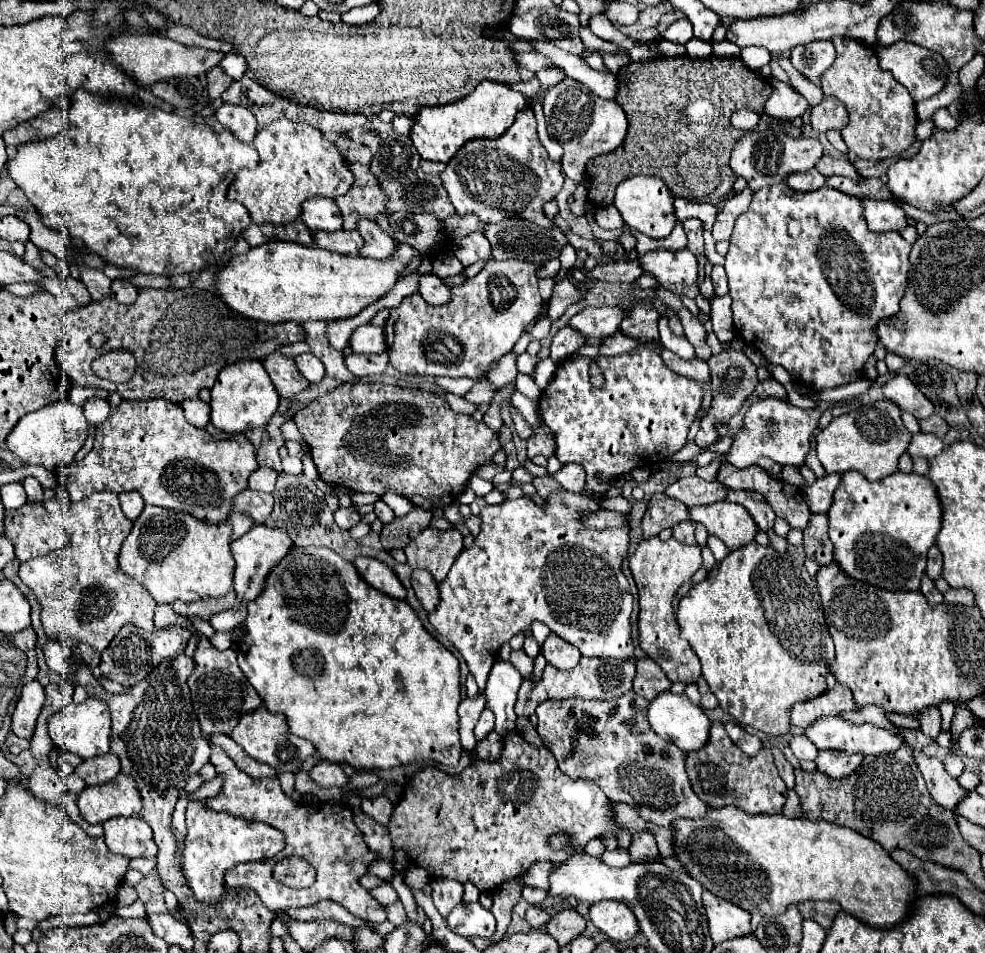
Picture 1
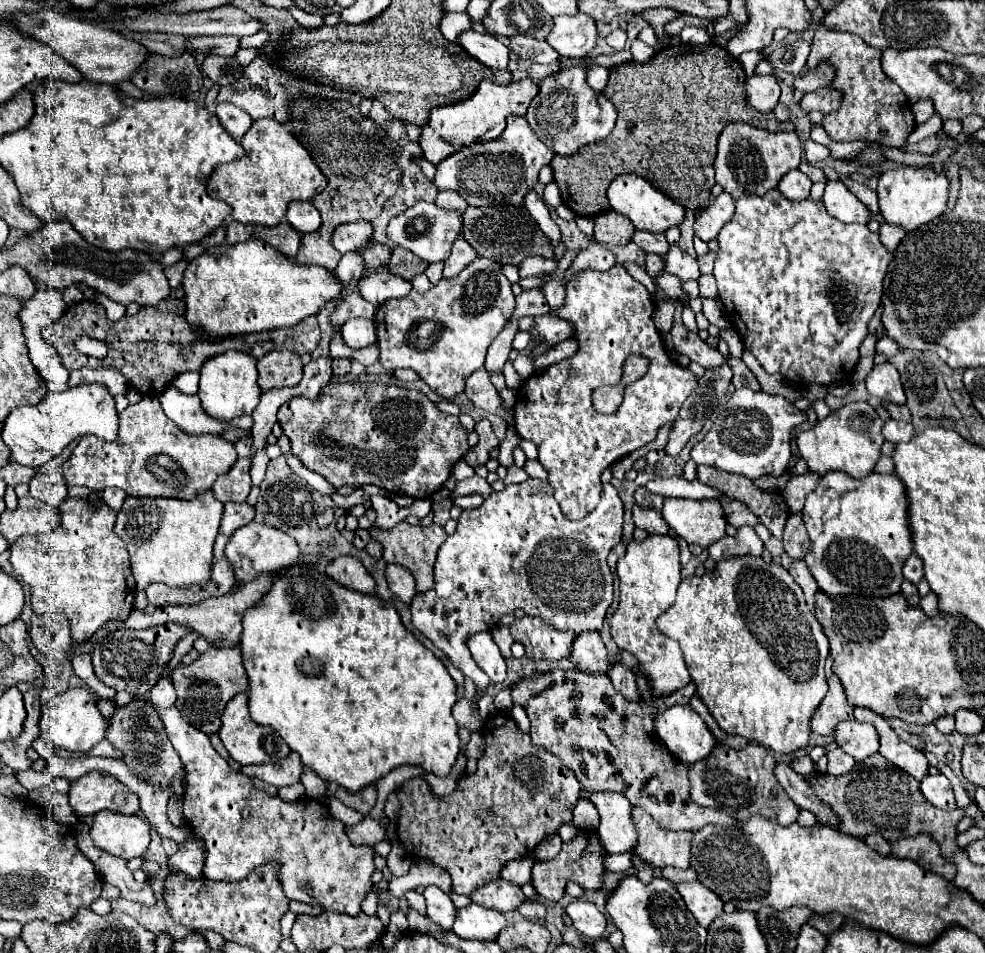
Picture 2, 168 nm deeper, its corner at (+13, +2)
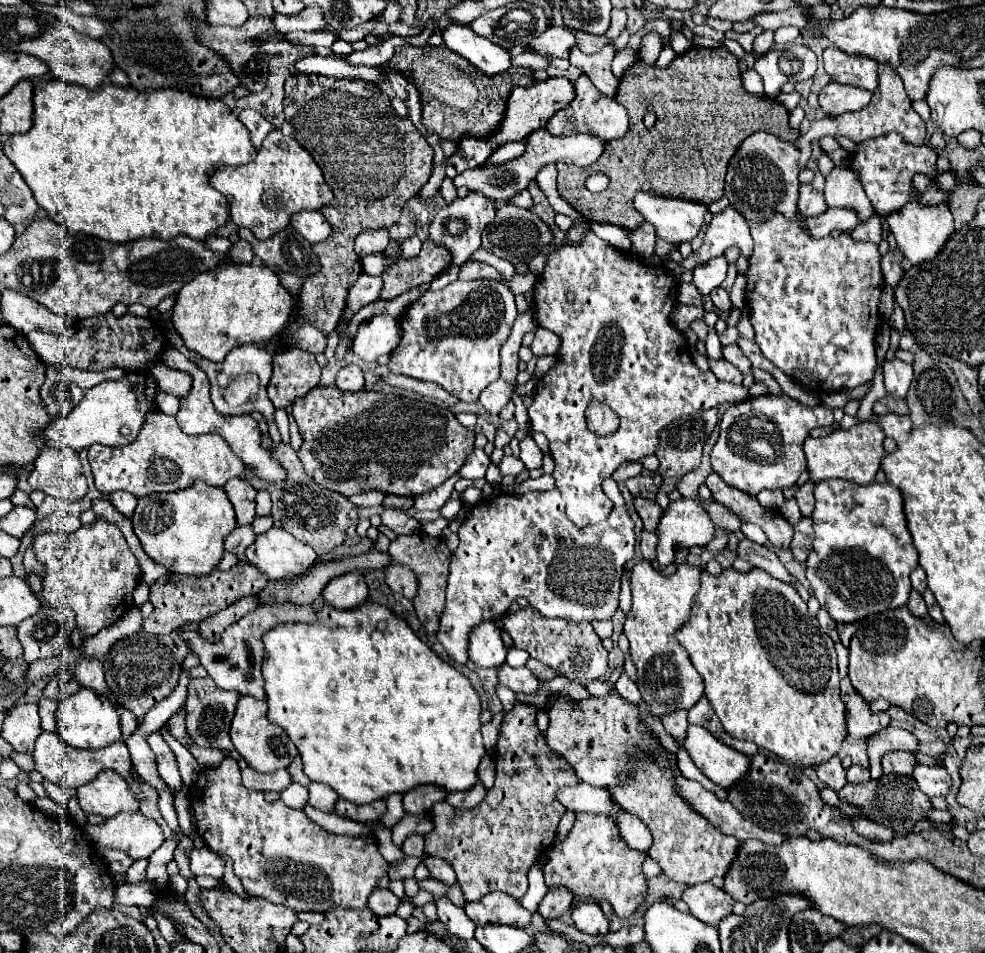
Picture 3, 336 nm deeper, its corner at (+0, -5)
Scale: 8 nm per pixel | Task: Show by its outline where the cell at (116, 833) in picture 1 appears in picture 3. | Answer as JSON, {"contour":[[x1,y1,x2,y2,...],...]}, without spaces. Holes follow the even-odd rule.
{"contour":[[141,812,117,814,101,826,87,824,85,832,97,848,117,848,133,860,149,858,163,844,163,832,159,824]]}

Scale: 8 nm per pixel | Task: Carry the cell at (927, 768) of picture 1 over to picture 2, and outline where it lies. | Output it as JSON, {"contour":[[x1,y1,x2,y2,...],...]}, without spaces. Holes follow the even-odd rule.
{"contour":[[856,707,854,717,864,723,872,723,880,735,880,749,878,753,886,757,890,763,896,767,904,769,908,775,912,775,916,781,920,781,928,773,928,759,922,751,914,749,912,745,904,743,894,729,884,721,882,715,866,709,866,707]]}

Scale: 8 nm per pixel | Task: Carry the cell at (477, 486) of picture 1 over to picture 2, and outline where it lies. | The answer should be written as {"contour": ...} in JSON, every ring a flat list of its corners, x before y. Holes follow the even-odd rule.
{"contour":[[460,459,456,465,454,465,454,469,452,469,452,475,458,479,458,481,462,481,462,479,468,479,468,477,472,477,474,475,474,469,464,461,464,459]]}

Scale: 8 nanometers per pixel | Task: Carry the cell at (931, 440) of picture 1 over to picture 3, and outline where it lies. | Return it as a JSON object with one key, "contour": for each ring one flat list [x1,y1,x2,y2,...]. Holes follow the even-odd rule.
{"contour":[[887,414,879,418,879,426,883,428,885,436,893,438,895,442,905,442,909,438,909,432,913,430,913,422,909,416,897,416,897,414]]}

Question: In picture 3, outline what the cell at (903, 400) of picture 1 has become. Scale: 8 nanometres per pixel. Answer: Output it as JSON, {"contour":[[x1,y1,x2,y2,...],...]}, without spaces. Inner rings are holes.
{"contour":[[893,358,891,362,885,362,883,366,883,376,885,376,885,388,887,394,897,396,897,398,905,398,911,378,913,378,913,370,909,364]]}

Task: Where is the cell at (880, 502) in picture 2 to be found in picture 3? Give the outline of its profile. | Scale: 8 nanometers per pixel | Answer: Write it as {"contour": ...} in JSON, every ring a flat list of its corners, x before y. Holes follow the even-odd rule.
{"contour":[[825,480,817,484,815,492,815,510,813,510,813,530,815,542,813,552,807,558,807,580,817,596,819,604,827,608,833,620,837,622,853,622,865,618,869,614,885,612,907,604,911,582,909,574,919,566,917,550,911,542,911,534,907,530,907,518,903,512,903,496,901,492,889,484,855,484,849,480]]}

